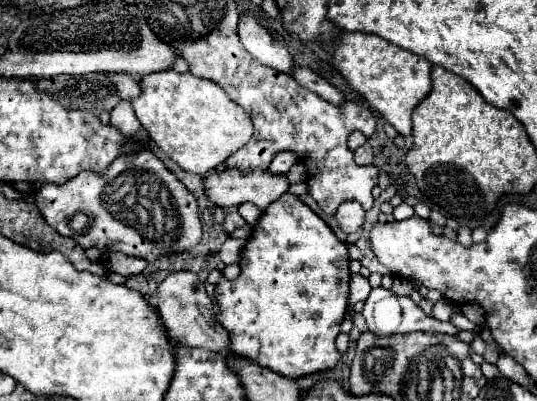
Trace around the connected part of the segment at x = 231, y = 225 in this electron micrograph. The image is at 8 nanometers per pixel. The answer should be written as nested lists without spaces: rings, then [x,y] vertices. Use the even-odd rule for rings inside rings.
[[[233,212],[233,214],[227,214],[227,216],[225,216],[223,228],[225,228],[227,232],[233,232],[235,228],[243,228],[243,226],[247,226],[247,222],[243,220],[243,216],[241,216],[239,212]]]

